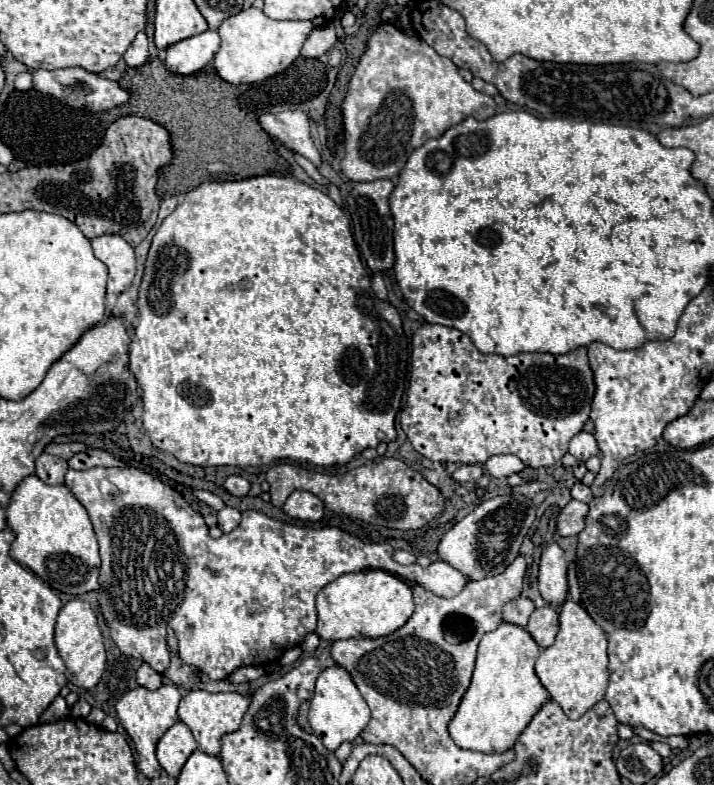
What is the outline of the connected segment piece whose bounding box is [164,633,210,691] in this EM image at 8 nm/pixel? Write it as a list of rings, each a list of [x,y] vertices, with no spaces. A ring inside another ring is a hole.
[[[170,633],[168,637],[168,645],[170,645],[170,667],[168,671],[164,673],[174,685],[180,685],[188,691],[192,689],[208,689],[210,687],[210,679],[200,673],[198,669],[190,667],[190,665],[184,665],[182,659],[178,657],[178,639],[174,637],[174,633]]]

